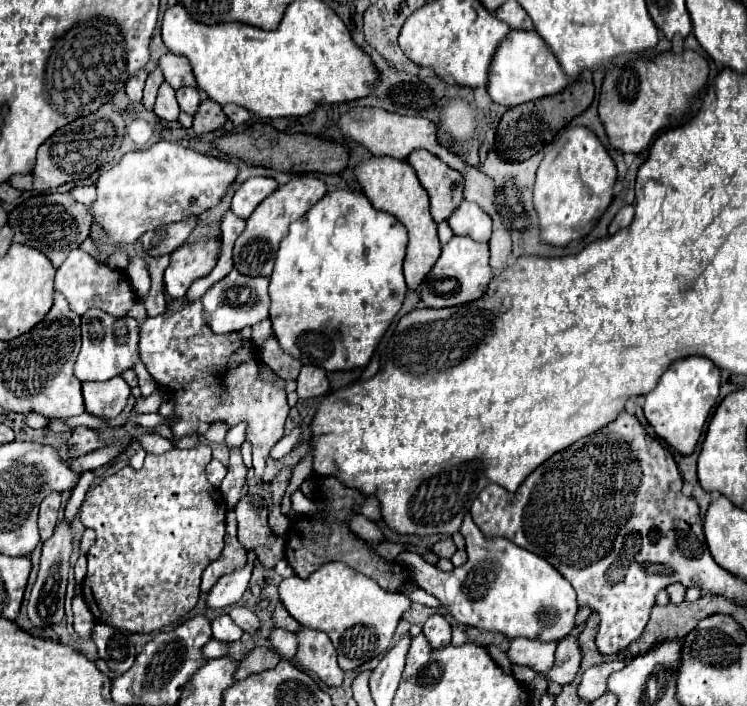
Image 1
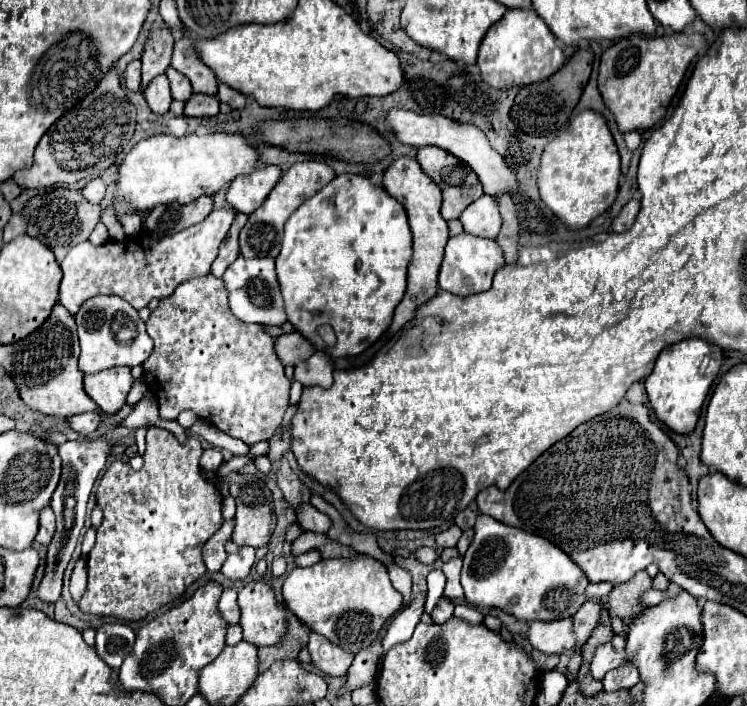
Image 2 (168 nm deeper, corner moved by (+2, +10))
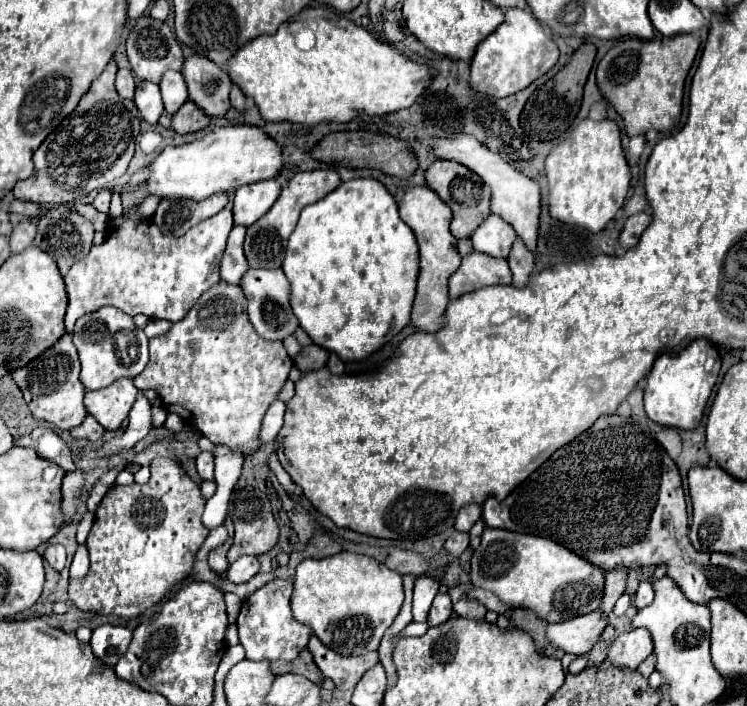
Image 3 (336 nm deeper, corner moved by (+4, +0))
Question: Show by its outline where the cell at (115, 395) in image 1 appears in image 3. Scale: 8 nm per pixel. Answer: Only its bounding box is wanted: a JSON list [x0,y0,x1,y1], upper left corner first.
[85,378,139,430]

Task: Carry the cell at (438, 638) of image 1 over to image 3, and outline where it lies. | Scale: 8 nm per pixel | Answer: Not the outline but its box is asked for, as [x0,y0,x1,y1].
[429,594,453,626]

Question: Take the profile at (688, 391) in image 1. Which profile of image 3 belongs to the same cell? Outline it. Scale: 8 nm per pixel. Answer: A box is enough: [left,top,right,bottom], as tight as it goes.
[645,340,717,430]

